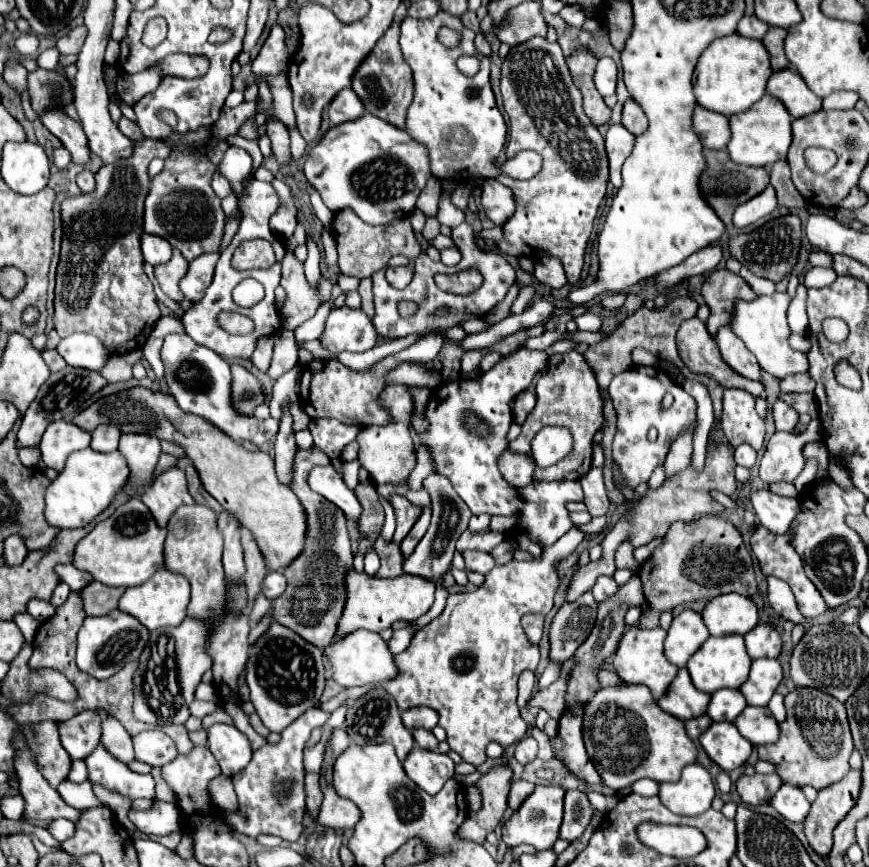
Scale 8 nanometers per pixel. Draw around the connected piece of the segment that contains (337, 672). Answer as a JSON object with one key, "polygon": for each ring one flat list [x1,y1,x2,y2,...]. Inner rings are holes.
{"polygon":[[358,630,356,634,348,634,344,636,344,640,332,642,326,650,324,650,328,662,330,662,330,670,332,670,332,678,344,686,374,686,386,680,394,680,398,676,398,666,394,662,394,654,388,648,388,642,382,640,376,632,370,630]]}

